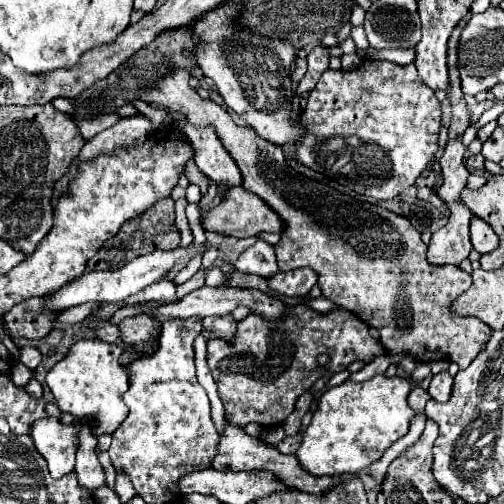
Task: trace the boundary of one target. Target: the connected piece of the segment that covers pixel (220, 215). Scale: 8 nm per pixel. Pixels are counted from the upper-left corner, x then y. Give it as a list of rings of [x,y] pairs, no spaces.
[[[241,186],[229,188],[225,192],[225,198],[221,198],[221,204],[217,204],[215,208],[207,210],[201,216],[201,224],[207,232],[217,232],[217,234],[235,236],[235,238],[257,236],[259,232],[281,232],[281,218],[277,218],[277,214],[273,214],[273,210],[269,210],[269,206],[265,206],[261,198],[257,198],[255,194],[249,194]]]

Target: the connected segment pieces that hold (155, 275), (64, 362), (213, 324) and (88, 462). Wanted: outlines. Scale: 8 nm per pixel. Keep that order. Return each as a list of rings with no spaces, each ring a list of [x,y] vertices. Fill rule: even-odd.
[[[195,242],[189,244],[187,248],[179,246],[175,250],[153,250],[145,256],[139,256],[131,262],[127,262],[123,268],[119,270],[107,270],[107,272],[85,272],[83,276],[79,276],[77,280],[71,280],[69,284],[65,284],[61,290],[51,294],[51,304],[49,308],[55,310],[67,310],[71,306],[83,304],[83,302],[91,302],[91,300],[101,300],[101,302],[121,302],[127,296],[133,296],[137,292],[141,292],[143,288],[147,288],[149,284],[161,282],[161,280],[173,280],[185,266],[187,266],[187,258],[193,258],[197,254],[205,254],[209,250],[209,244],[205,242],[203,246],[197,246]]]
[[[81,338],[69,352],[47,372],[47,386],[51,388],[57,406],[77,418],[97,420],[97,434],[115,432],[117,426],[127,418],[127,406],[123,392],[129,388],[127,368],[121,364],[123,346],[105,344],[99,338]]]
[[[231,314],[203,320],[203,336],[205,336],[205,340],[211,340],[211,338],[231,340],[233,332],[237,332],[237,322],[233,320]]]
[[[83,430],[79,434],[79,450],[77,450],[77,464],[75,464],[75,472],[81,480],[81,486],[85,486],[87,490],[95,490],[99,486],[105,484],[105,472],[95,456],[95,446],[97,446],[97,438],[89,432]]]

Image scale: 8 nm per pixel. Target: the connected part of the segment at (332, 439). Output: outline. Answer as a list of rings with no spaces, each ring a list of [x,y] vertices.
[[[377,374],[365,382],[345,380],[329,388],[317,402],[311,424],[303,434],[297,458],[313,476],[355,474],[379,460],[381,454],[409,430],[413,408],[407,404],[411,382],[401,376]]]

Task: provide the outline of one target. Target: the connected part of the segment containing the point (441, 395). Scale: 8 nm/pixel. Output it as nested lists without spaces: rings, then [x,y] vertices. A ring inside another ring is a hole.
[[[439,372],[431,378],[429,394],[437,402],[447,402],[451,396],[451,388],[453,388],[453,376],[449,372]]]

